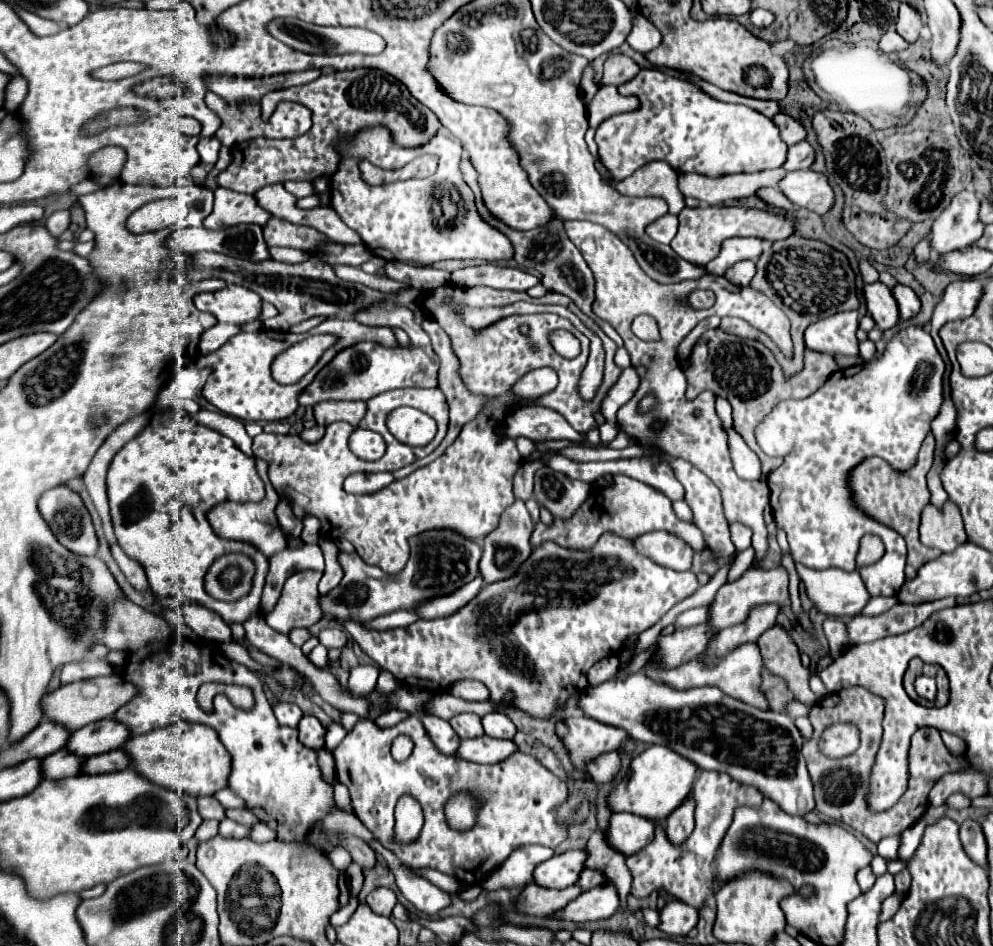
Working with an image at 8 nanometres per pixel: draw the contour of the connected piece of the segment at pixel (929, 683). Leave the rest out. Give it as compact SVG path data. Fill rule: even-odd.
M918 676L914 680L914 690L918 696L926 700L934 700L936 698L936 680L930 676Z

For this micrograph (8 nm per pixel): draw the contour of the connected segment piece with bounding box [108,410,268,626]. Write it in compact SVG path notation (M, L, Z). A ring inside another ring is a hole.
M162 410L152 414L148 426L130 440L112 460L108 468L108 498L110 498L110 514L114 532L118 538L118 544L122 550L138 560L148 576L150 590L158 596L184 596L188 600L194 600L222 616L222 620L230 624L244 624L250 616L260 614L260 596L268 574L268 558L260 550L242 550L242 542L226 540L214 534L212 526L206 520L206 512L224 502L224 500L236 500L236 502L248 502L258 500L264 496L262 480L256 474L254 458L240 452L234 442L220 432L206 428L198 424L194 418L190 418L186 412L176 410ZM228 552L244 552L254 558L256 562L256 576L252 592L238 602L220 602L206 594L204 590L204 574L212 566L212 562Z

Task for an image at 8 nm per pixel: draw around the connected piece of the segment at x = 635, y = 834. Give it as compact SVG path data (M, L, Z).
M624 812L624 814L612 814L606 836L612 848L630 856L640 848L644 848L648 840L652 840L654 830L656 830L654 820L650 822L650 820L644 820L642 816Z

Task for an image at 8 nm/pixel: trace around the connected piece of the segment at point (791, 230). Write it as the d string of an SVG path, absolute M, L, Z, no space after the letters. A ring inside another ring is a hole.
M698 206L698 208L684 208L680 212L680 226L674 242L682 246L682 254L688 254L688 260L694 264L708 264L712 258L718 256L720 244L732 236L756 236L762 240L784 240L796 234L796 218L784 212L772 210L758 210L758 208L744 208L744 206Z

